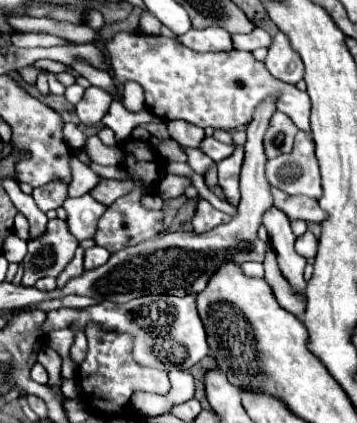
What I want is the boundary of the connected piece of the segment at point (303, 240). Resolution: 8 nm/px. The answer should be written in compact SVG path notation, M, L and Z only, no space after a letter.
M306 231L306 235L302 235L302 237L296 239L296 251L298 251L302 257L312 259L312 257L316 255L316 251L318 251L318 241L316 241L316 237L314 237L310 231Z

